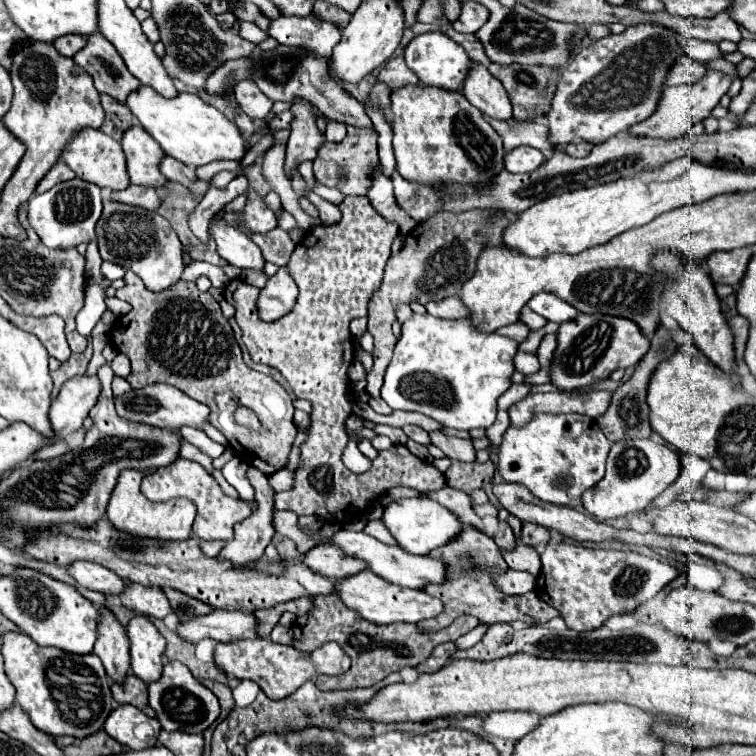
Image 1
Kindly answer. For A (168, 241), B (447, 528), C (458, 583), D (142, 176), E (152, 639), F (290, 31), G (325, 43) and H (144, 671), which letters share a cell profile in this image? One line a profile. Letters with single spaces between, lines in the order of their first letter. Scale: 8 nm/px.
A
B
C
D
E H
F G

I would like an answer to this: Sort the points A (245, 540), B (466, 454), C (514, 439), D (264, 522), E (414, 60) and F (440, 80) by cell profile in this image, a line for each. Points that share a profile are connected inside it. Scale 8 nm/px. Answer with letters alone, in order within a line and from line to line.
A D
B
C
E F

